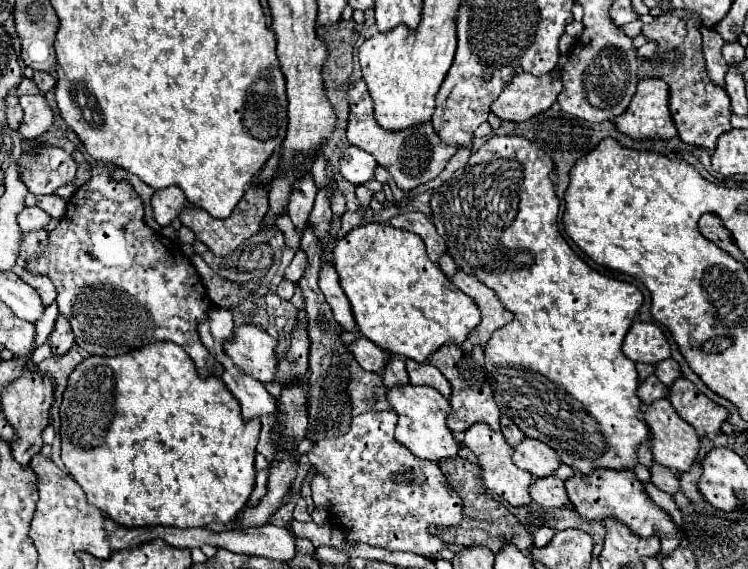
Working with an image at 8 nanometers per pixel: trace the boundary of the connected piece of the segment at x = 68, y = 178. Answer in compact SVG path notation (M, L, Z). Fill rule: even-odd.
M42 146L36 152L24 152L20 164L22 180L36 196L52 194L76 178L74 158L56 146Z

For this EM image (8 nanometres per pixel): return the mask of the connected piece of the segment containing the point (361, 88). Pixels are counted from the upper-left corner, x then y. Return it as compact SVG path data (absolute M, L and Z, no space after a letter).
M358 80L352 84L352 88L348 90L348 100L350 100L350 118L348 118L348 130L346 130L348 142L372 154L376 162L390 172L398 188L416 188L436 178L444 170L450 156L456 152L456 146L448 146L440 142L440 138L432 130L432 124L424 124L424 126L404 130L404 132L382 130L374 120L372 100L370 100L364 80Z

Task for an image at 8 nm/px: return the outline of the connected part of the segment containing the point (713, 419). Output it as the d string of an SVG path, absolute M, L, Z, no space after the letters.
M678 378L672 384L668 400L676 408L678 416L690 422L700 434L720 434L720 426L728 418L724 406L712 402L686 378Z

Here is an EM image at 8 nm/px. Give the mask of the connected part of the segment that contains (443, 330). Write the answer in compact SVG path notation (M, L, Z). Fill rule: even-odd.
M380 222L358 226L336 242L334 268L340 276L340 286L352 304L360 334L396 356L426 362L428 356L444 346L448 340L462 346L474 326L480 324L480 308L476 306L476 302L472 302L472 298L468 298L462 290L456 290L450 278L442 274L440 266L428 260L424 240L420 240L418 234L404 232Z

